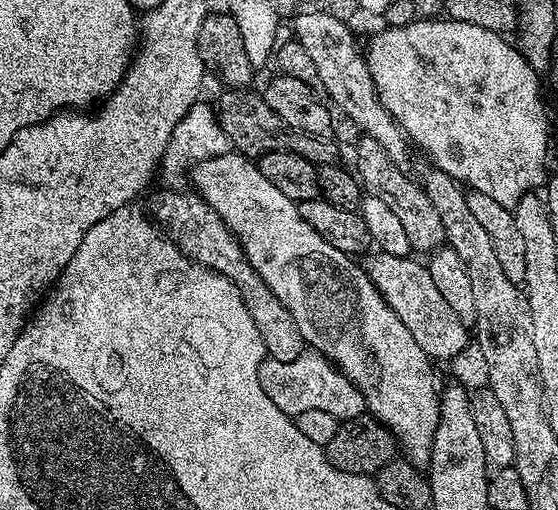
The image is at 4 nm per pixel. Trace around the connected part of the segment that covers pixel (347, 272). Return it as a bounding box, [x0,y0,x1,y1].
[192,152,439,467]

